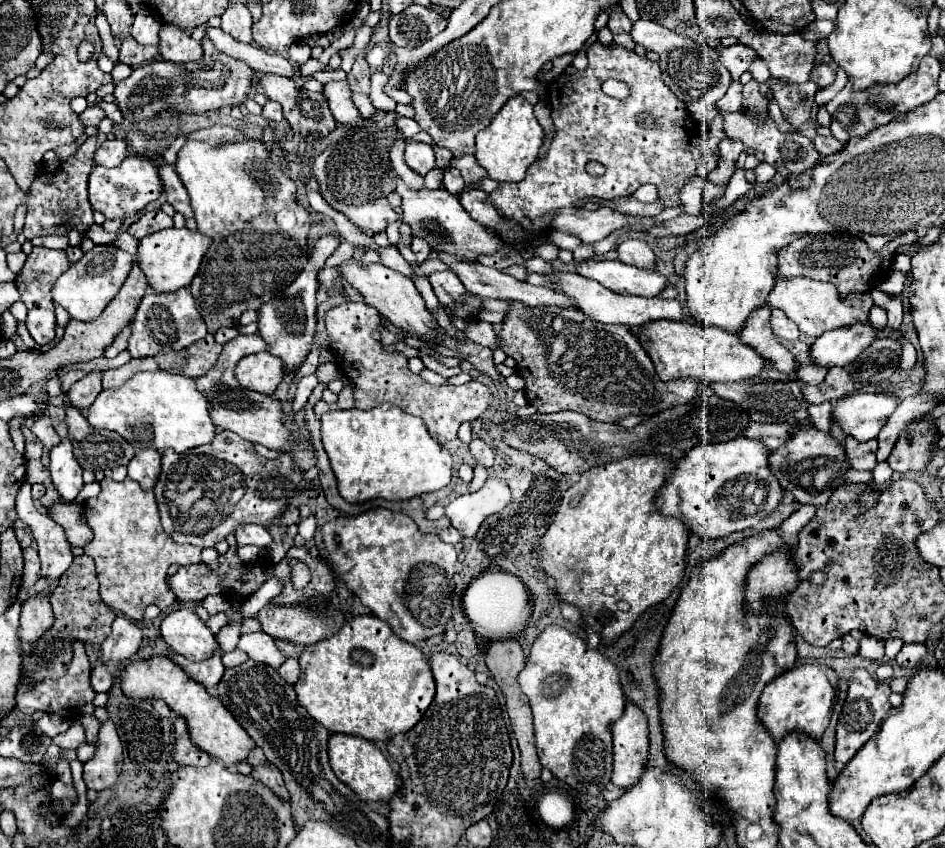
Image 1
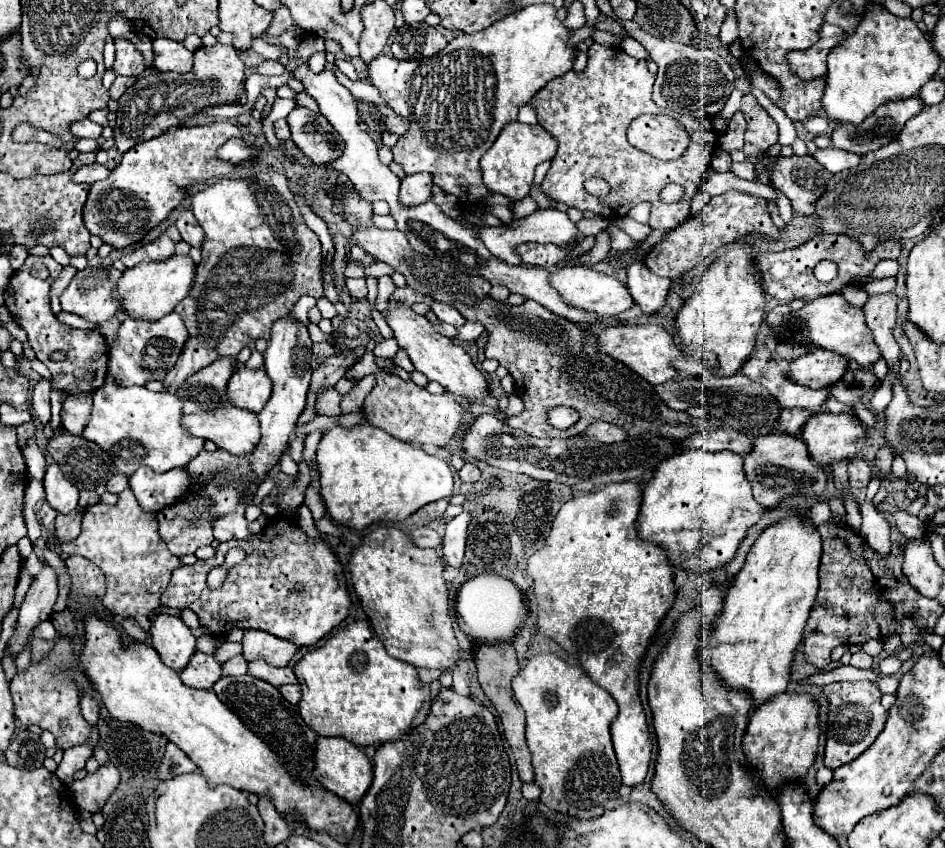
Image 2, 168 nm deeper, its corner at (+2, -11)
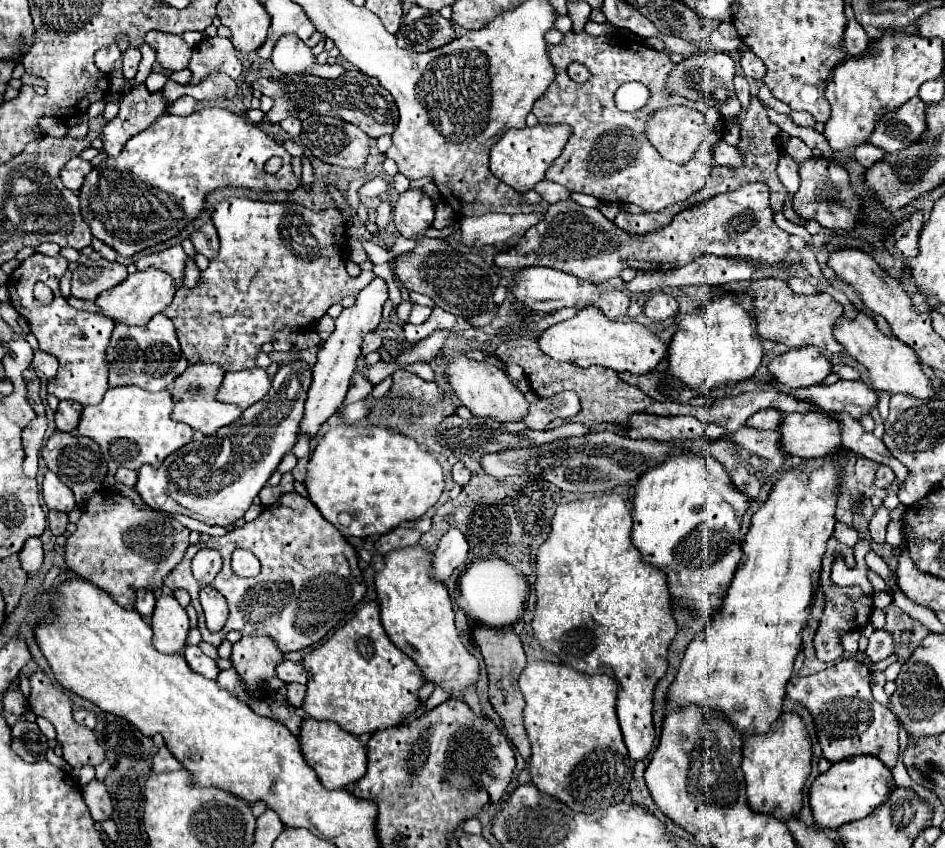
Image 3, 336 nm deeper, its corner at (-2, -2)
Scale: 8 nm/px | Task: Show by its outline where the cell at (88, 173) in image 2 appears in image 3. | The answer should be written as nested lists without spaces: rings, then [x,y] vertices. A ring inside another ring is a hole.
[[[72,158],[70,162],[66,162],[66,166],[60,170],[60,178],[62,178],[62,184],[68,188],[68,190],[80,190],[86,174],[92,170],[90,162],[82,160],[82,158]]]

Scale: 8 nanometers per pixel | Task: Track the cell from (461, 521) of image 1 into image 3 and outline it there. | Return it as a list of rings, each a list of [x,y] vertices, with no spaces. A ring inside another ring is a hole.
[[[450,528],[438,542],[432,556],[432,578],[446,582],[454,568],[462,566],[468,556],[468,542],[458,528]]]

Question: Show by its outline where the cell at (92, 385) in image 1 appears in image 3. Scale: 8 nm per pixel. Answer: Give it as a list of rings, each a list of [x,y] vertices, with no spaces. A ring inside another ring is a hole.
[[[62,400],[58,410],[56,410],[56,416],[54,416],[54,422],[56,422],[56,430],[58,432],[74,432],[76,426],[78,426],[78,418],[82,414],[82,406],[78,402],[68,402],[68,400]]]

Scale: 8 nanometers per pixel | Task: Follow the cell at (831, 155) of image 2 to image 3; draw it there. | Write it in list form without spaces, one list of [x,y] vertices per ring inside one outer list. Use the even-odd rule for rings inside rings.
[[[864,144],[854,150],[854,160],[858,160],[864,168],[870,168],[876,162],[882,162],[884,158],[886,158],[886,152],[880,150],[878,146],[872,146],[872,144]]]

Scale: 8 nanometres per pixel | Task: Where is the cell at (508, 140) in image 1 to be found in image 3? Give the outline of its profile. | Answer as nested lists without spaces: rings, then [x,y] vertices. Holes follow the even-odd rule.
[[[538,124],[534,128],[524,130],[508,130],[490,152],[490,170],[504,184],[512,186],[516,192],[532,190],[540,180],[544,180],[546,170],[564,150],[572,130],[564,124]]]

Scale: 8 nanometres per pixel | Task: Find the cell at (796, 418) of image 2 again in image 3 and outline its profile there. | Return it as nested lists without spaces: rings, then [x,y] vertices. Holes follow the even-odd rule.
[[[760,410],[756,414],[752,414],[746,420],[746,426],[756,428],[756,430],[778,430],[782,422],[782,414],[776,410]]]

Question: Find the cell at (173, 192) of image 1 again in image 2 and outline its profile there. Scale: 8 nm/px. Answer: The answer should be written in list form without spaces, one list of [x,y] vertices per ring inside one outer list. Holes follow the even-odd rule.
[[[186,209],[186,211],[180,213],[180,217],[176,219],[176,227],[178,227],[182,239],[184,239],[188,245],[200,247],[204,233],[200,231],[200,225],[196,223],[196,219],[194,219],[194,215],[192,215],[190,209]]]

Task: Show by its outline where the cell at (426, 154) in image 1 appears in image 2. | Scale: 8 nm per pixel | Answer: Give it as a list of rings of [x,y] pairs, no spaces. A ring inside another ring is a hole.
[[[414,173],[406,175],[400,183],[400,201],[408,205],[424,203],[424,199],[430,199],[432,195],[432,175],[424,173]]]

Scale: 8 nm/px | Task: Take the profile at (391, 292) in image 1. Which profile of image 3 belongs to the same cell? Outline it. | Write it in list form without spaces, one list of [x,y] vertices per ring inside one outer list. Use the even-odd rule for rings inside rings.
[[[456,354],[448,358],[448,376],[458,400],[478,418],[492,418],[496,422],[520,422],[528,414],[528,402],[524,394],[512,384],[506,372],[488,364]]]

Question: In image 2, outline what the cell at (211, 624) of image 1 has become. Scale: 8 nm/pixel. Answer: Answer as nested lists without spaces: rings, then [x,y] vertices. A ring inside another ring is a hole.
[[[203,635],[197,639],[196,650],[212,654],[215,652],[215,637]]]

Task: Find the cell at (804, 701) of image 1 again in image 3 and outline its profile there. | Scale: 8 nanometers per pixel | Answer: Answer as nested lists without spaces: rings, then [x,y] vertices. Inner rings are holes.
[[[782,714],[766,736],[756,734],[746,738],[742,754],[742,772],[746,778],[746,794],[752,810],[760,814],[772,814],[782,822],[798,816],[802,810],[802,788],[810,776],[812,760],[810,738],[802,718],[796,714]]]

